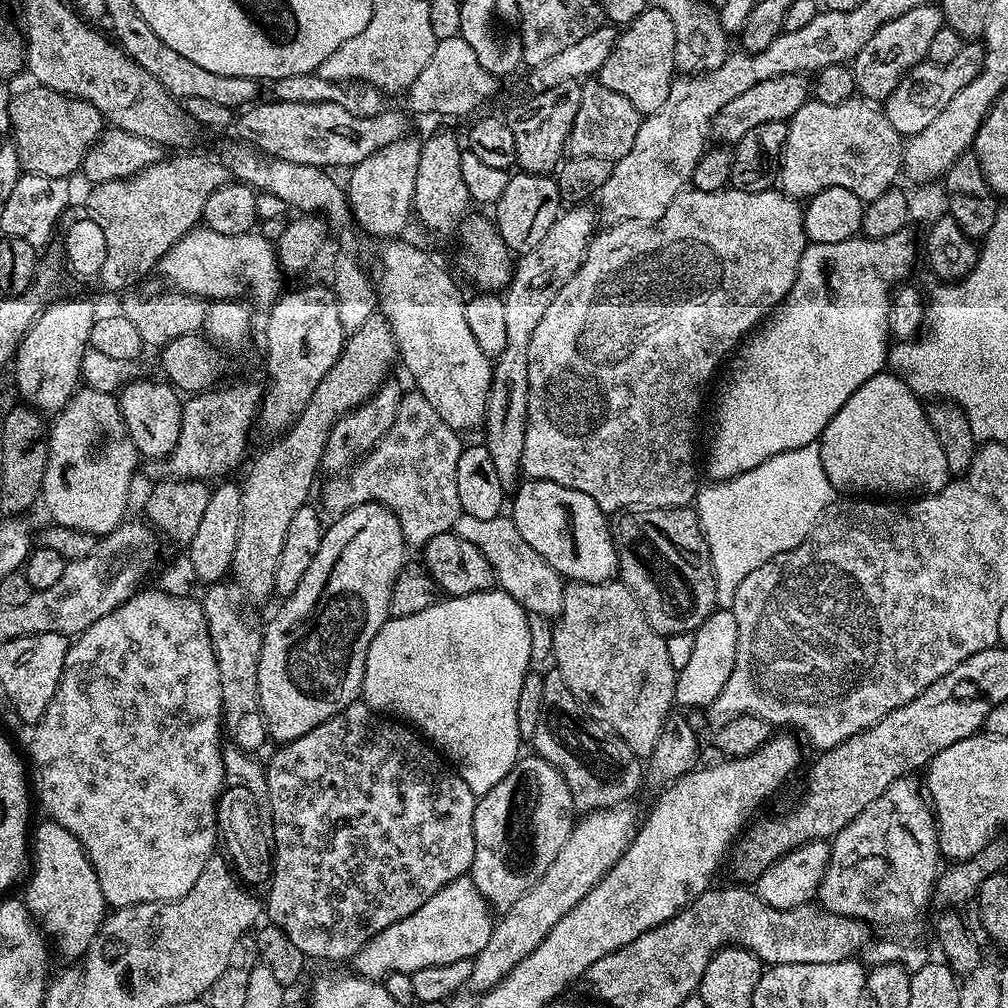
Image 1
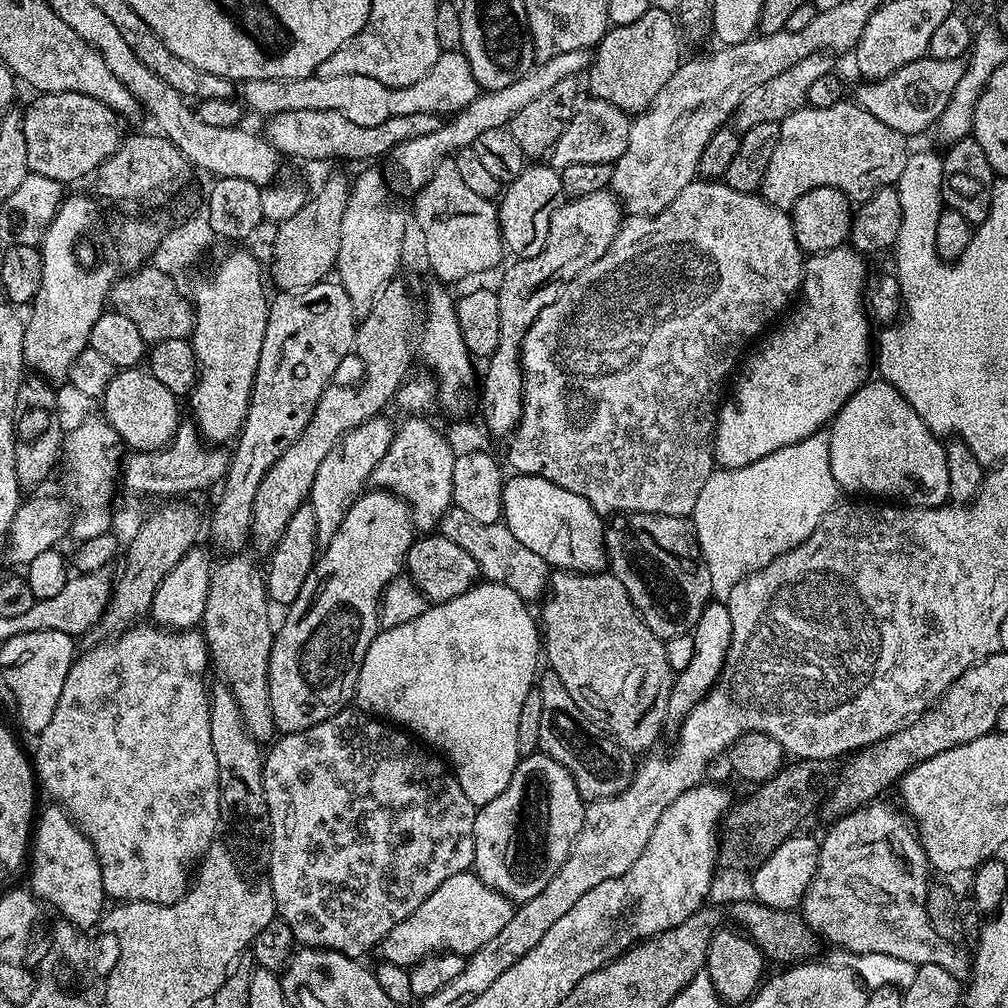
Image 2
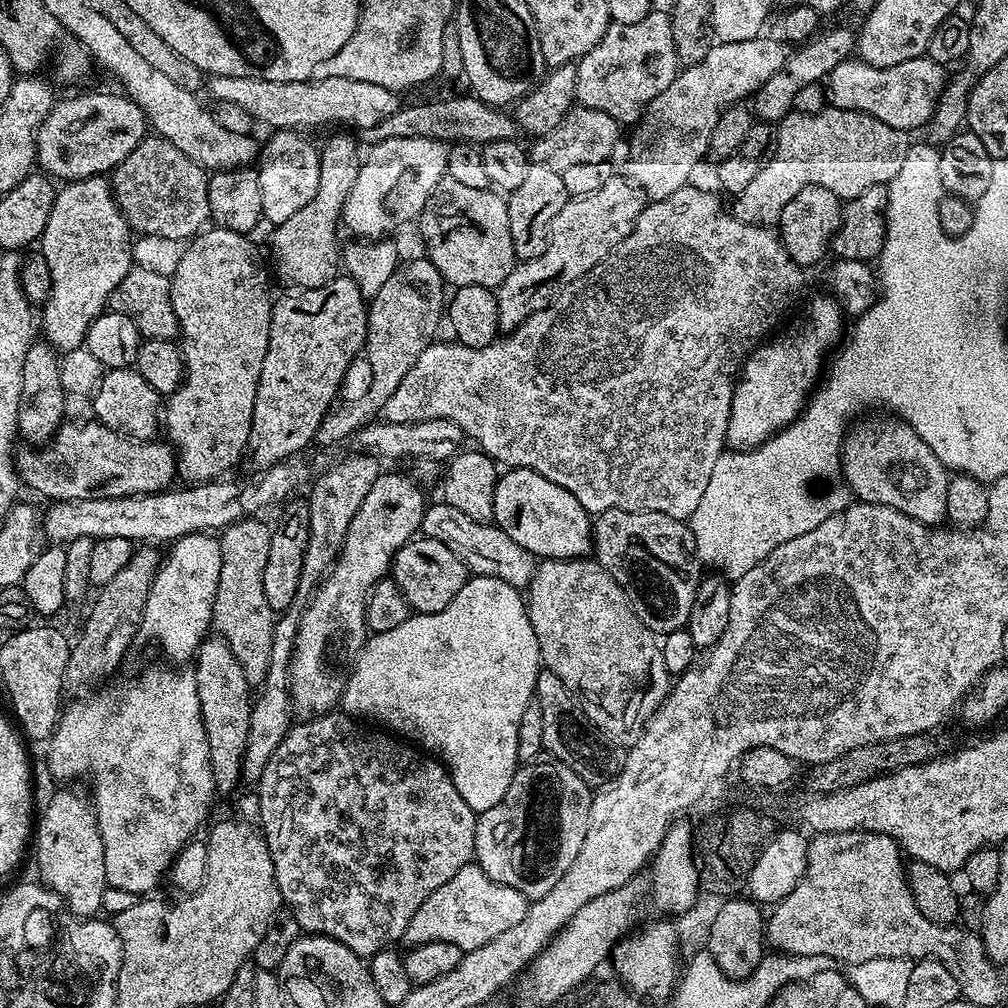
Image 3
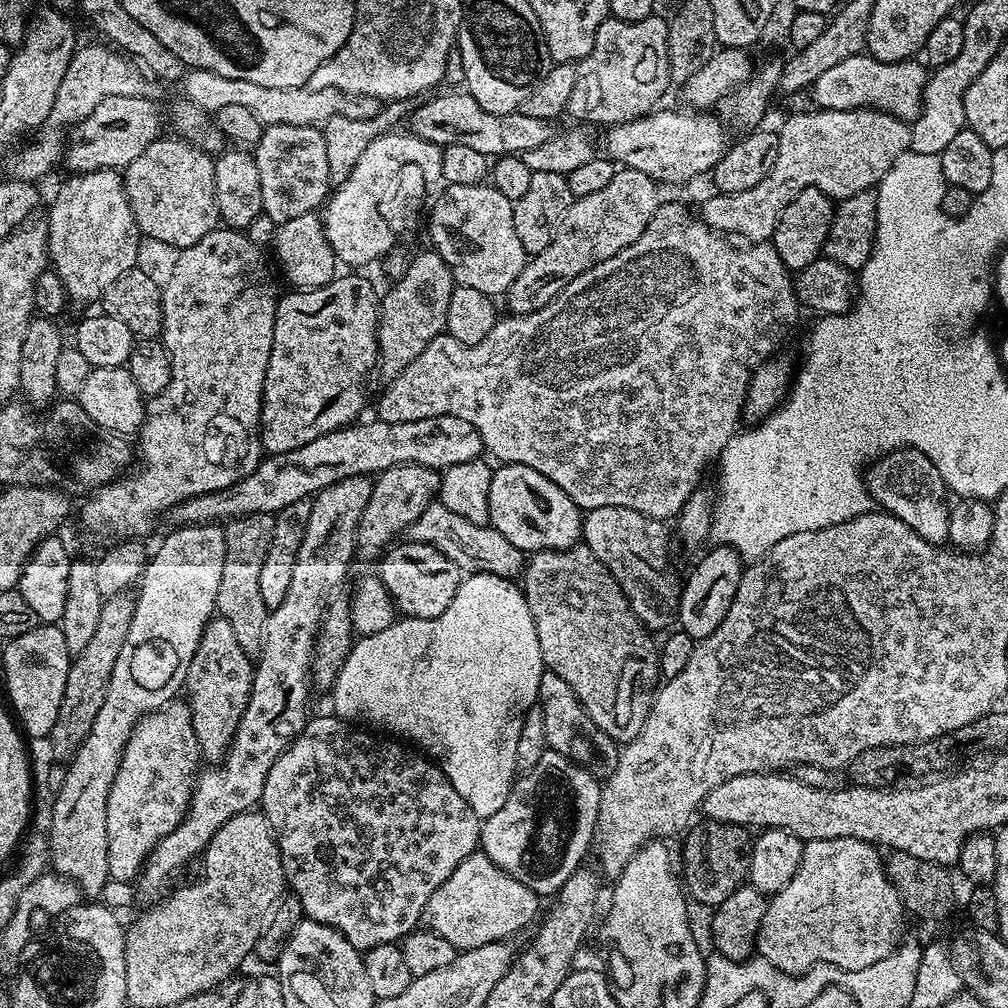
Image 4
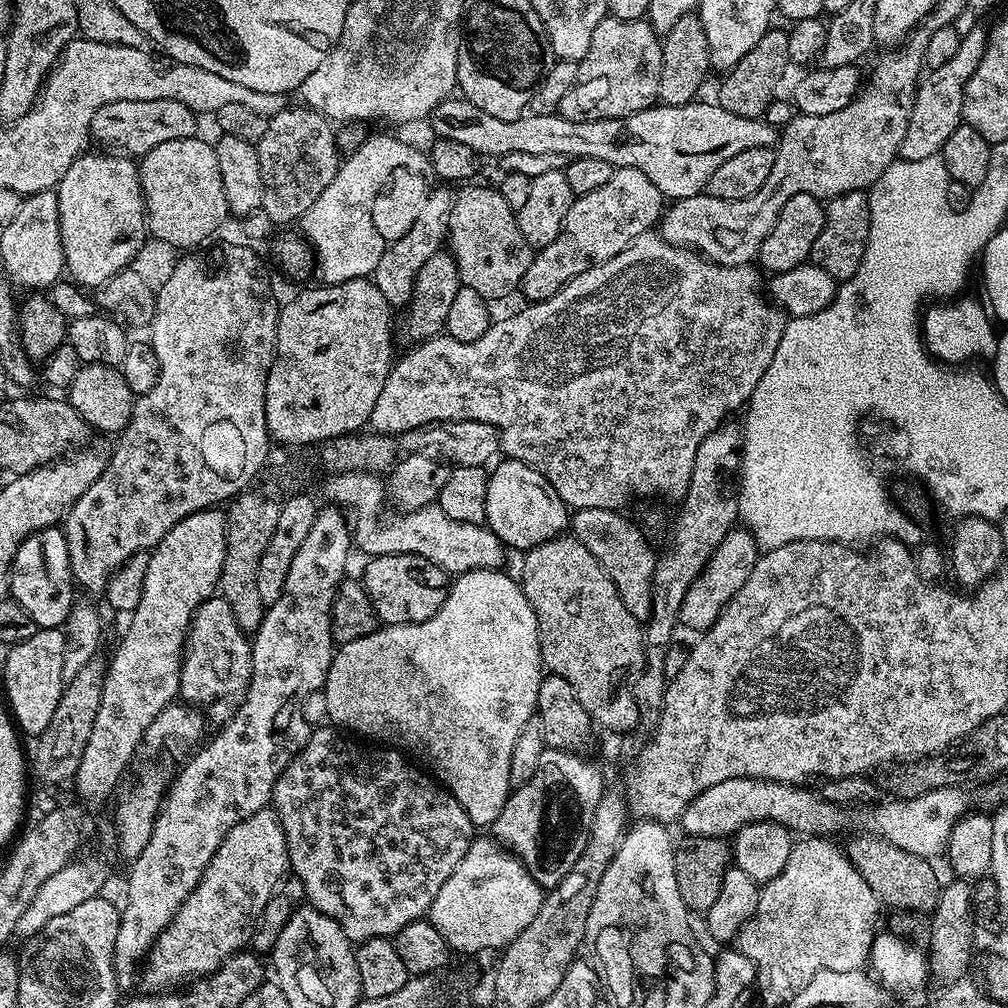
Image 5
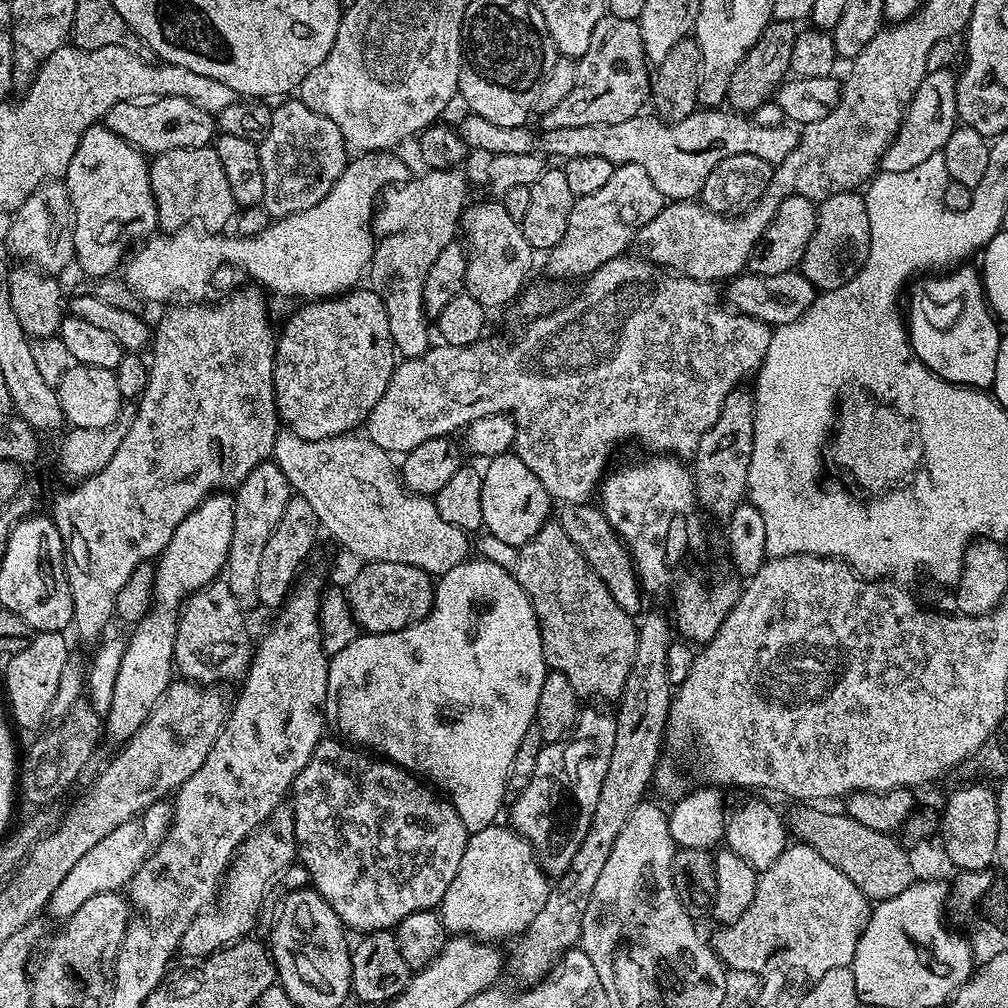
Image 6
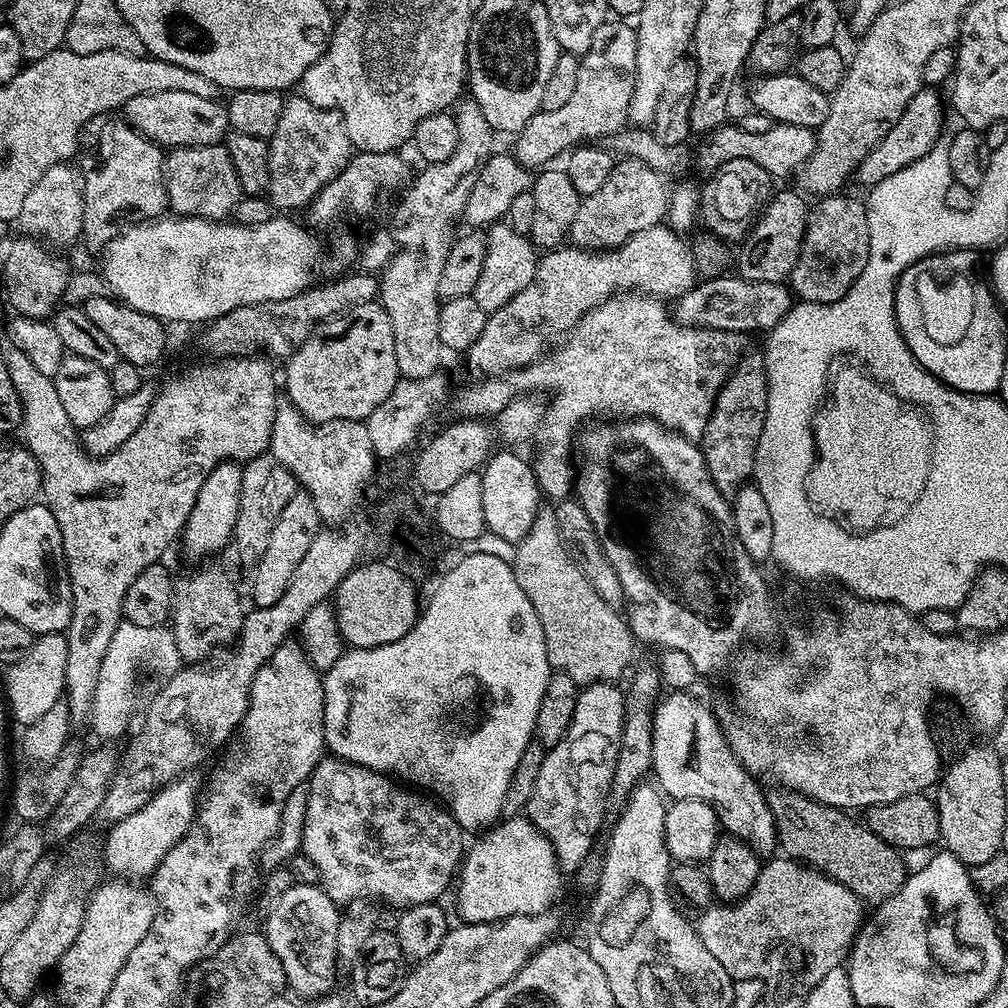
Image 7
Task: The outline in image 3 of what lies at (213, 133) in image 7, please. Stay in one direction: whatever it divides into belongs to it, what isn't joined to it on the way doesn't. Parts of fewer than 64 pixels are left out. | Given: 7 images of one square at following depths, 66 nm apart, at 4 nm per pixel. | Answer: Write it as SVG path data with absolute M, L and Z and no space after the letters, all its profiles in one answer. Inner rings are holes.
M92 92L69 100L57 99L36 131L36 163L41 173L60 182L104 176L144 141L149 128L140 107L123 94Z

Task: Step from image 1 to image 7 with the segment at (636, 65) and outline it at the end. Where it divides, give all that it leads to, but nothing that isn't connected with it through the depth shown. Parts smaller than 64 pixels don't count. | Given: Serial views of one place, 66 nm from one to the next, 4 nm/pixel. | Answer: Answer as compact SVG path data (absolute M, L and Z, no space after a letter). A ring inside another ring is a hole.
M605 22L594 30L590 50L580 57L578 83L574 94L559 110L541 110L526 122L521 132L515 133L516 161L529 170L540 170L551 165L556 155L596 139L611 137L628 124L628 107L634 94L634 78L638 62L638 38L635 27L628 22Z

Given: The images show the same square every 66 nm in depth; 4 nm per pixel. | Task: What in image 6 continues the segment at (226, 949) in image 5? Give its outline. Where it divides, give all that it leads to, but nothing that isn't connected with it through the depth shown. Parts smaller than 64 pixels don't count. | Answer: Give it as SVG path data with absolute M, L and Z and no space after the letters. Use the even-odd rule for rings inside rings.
M285 802L271 812L267 824L260 825L240 844L222 882L222 898L190 922L182 941L183 951L195 958L207 958L213 952L249 937L259 925L261 906L269 895L272 880L277 881L296 857L293 810Z

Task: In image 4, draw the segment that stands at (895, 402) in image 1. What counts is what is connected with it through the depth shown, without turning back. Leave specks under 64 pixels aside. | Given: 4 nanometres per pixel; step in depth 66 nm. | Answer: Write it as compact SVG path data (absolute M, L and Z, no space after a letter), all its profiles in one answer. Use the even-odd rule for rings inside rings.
M898 448L894 452L886 452L867 465L866 483L868 493L872 495L873 501L883 511L890 513L891 516L897 516L902 522L906 522L906 526L910 526L910 530L914 530L926 542L937 546L948 544L950 504L949 501L944 501L946 489L942 482L942 474L938 474L934 462L930 462L930 458L926 458L926 454L922 454L916 448Z

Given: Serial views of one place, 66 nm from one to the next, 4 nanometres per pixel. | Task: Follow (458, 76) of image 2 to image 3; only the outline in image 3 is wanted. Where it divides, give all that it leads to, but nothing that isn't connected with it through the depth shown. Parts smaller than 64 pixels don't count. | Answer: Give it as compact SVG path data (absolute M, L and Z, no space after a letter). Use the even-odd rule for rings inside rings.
M213 76L207 81L208 92L213 96L216 102L235 102L237 106L243 106L245 110L252 116L253 121L257 125L265 124L268 130L308 130L304 128L316 128L319 124L340 124L336 126L346 126L342 124L353 124L357 130L373 128L382 122L386 122L386 118L390 118L390 114L398 114L398 110L402 106L401 93L391 92L386 86L374 86L374 82L358 82L354 78L322 78L321 80L307 79L298 82L266 82L266 78L238 78L237 76Z

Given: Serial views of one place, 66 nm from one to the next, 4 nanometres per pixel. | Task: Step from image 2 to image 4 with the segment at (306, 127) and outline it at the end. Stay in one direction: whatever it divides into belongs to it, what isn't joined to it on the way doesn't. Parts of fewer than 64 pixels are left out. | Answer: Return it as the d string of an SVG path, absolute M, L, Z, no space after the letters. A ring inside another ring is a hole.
M448 90L443 94L445 96L433 95L425 99L418 110L408 116L406 124L411 135L441 146L471 146L478 150L478 154L489 158L515 156L526 150L534 150L534 146L550 142L554 135L553 125L542 118L530 118L519 110L510 114L490 114L490 110L482 110L482 106L478 106L478 102L474 102L474 98L464 90Z

